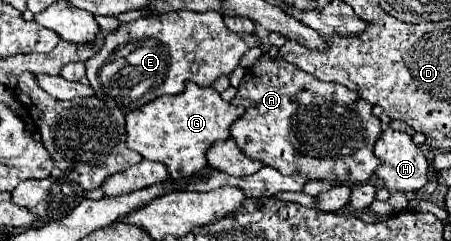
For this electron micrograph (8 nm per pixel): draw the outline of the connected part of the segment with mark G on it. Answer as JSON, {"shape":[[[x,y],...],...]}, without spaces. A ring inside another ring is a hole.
{"shape":[[[192,81],[186,83],[186,89],[180,95],[164,95],[158,97],[150,103],[146,103],[140,109],[134,109],[126,115],[126,147],[140,153],[144,159],[150,161],[160,161],[168,167],[170,179],[180,181],[190,177],[192,173],[196,173],[198,169],[206,167],[206,151],[210,149],[210,145],[214,141],[224,141],[230,137],[230,125],[244,113],[244,107],[236,107],[230,101],[224,101],[220,97],[220,93],[214,87],[200,87]]]}

